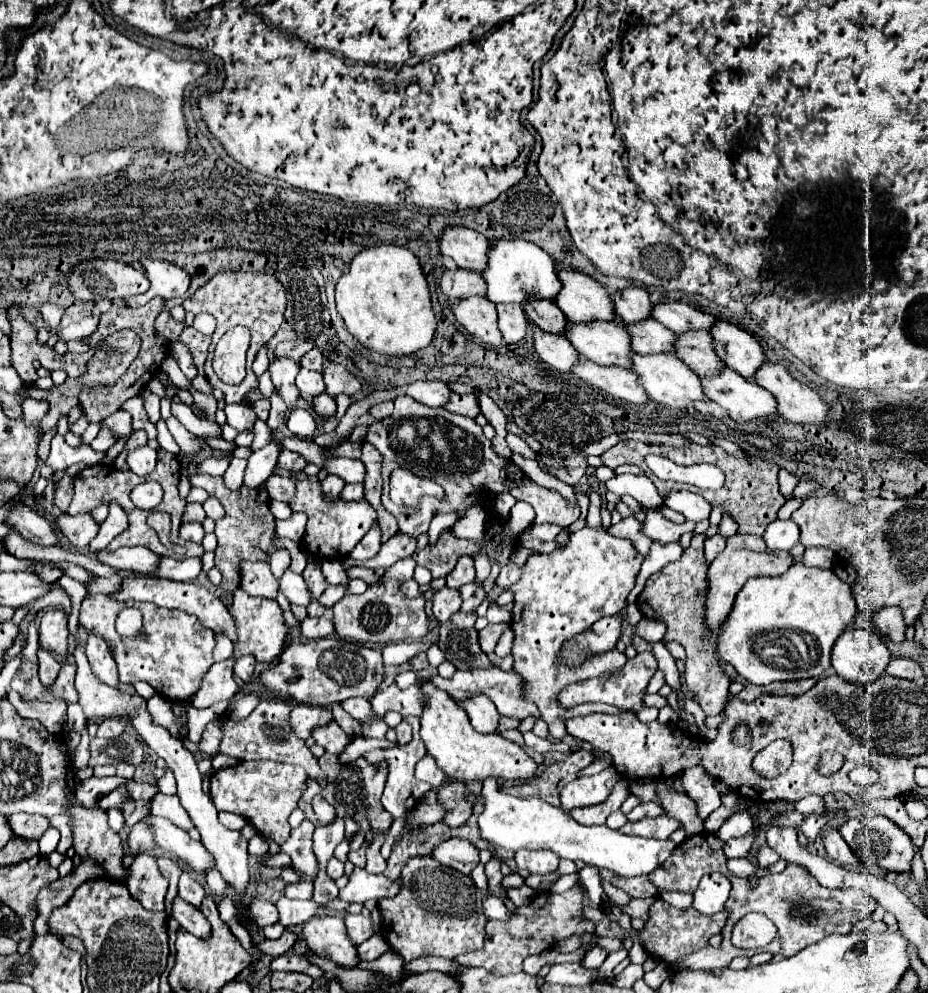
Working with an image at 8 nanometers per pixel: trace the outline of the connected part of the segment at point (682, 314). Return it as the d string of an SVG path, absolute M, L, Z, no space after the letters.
M674 300L654 304L650 316L676 334L682 334L688 330L698 330L698 328L708 330L710 324L716 322L714 316L704 314L704 312L684 304L684 302L674 302Z

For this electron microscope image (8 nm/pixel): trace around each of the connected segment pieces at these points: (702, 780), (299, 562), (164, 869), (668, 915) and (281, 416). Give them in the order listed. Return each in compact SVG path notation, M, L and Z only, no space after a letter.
M690 768L682 776L682 786L686 794L696 802L696 816L706 820L714 808L718 808L720 792L714 788L714 780L702 768Z
M284 540L282 546L284 546L284 548L290 552L290 556L292 556L290 568L292 568L296 574L302 574L302 570L306 568L306 562L308 562L308 556L306 556L306 550L302 548L302 544L300 544L300 542L294 542L294 540Z
M162 854L156 856L156 862L158 862L158 868L160 868L162 876L166 876L170 880L170 888L168 888L168 894L166 894L166 910L172 916L172 898L178 894L176 892L176 884L178 884L178 876L180 876L182 868L180 868L178 862L174 862L172 858L162 856Z
M658 898L654 902L654 906L650 908L650 918L646 920L646 928L642 932L638 932L638 938L640 938L640 944L644 946L644 950L650 956L658 956L664 962L672 964L674 960L686 956L688 952L704 948L712 934L722 932L724 924L726 924L726 918L728 918L728 910L722 910L714 916L704 916L694 908L680 910L680 908L674 908L674 906L670 906L664 900Z
M274 390L272 396L270 396L270 404L272 404L272 410L270 410L270 418L266 420L266 424L268 424L268 428L270 428L272 432L276 432L278 426L284 424L284 420L286 420L288 404L280 398L280 394L278 394L276 390Z

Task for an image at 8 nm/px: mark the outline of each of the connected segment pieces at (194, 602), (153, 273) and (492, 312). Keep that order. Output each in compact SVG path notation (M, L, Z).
M130 578L122 582L122 592L120 594L112 594L116 600L144 600L144 602L152 602L156 606L164 606L164 608L178 608L184 610L188 614L198 616L198 620L210 628L210 630L224 630L230 640L234 642L234 620L228 612L228 608L220 602L218 596L214 596L212 592L208 592L204 586L196 586L190 582L174 582L174 580L146 580L146 578Z
M142 258L140 262L150 280L150 288L144 294L124 298L128 308L140 308L154 296L162 296L164 300L178 298L188 290L190 276L176 264L166 262L166 260L154 260L154 258Z
M470 296L470 298L460 298L450 308L456 316L456 322L470 336L482 340L488 346L502 344L502 336L498 336L498 326L496 326L496 306L490 300L486 300L484 296Z

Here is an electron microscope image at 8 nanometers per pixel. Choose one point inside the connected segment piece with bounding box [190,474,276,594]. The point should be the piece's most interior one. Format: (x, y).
(244, 533)

